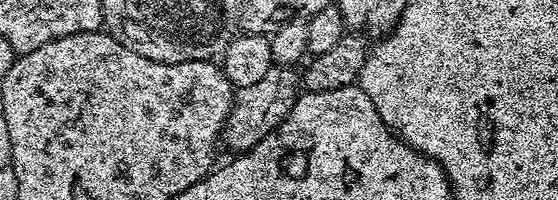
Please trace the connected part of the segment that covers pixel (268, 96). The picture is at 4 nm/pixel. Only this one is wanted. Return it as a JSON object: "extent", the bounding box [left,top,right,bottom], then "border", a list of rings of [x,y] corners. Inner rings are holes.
{"extent":[221,65,301,154],"border":[[[275,65],[257,83],[249,87],[235,89],[231,98],[231,110],[227,116],[227,122],[223,124],[221,141],[228,145],[232,154],[249,153],[251,148],[265,135],[269,135],[291,113],[291,108],[297,96],[297,90],[301,85],[301,77],[294,68],[285,65]]]}

